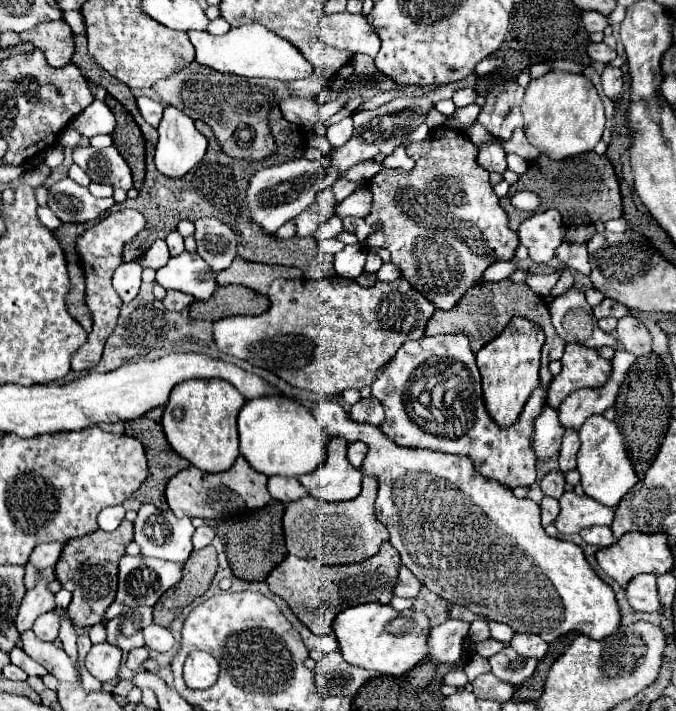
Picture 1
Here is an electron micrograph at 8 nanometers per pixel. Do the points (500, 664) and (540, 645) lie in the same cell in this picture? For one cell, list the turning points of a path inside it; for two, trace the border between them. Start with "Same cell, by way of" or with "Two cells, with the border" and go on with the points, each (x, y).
Two cells, with the border (508, 646), (511, 646), (519, 655), (521, 655), (521, 657), (535, 658), (538, 660)

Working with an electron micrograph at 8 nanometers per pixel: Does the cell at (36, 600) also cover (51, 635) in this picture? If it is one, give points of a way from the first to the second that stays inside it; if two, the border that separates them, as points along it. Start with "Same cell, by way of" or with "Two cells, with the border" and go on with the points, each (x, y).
Two cells, with the border (32, 630), (35, 621), (41, 615), (43, 615), (43, 613), (54, 611)

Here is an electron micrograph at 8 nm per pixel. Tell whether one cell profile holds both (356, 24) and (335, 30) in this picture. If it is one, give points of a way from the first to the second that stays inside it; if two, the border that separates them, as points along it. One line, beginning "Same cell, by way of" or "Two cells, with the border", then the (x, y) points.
Same cell, by way of (345, 31)

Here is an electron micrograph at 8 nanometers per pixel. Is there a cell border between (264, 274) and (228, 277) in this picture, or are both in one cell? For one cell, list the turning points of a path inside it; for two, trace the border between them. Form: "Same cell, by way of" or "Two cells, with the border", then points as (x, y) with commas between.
Same cell, by way of (246, 278)

